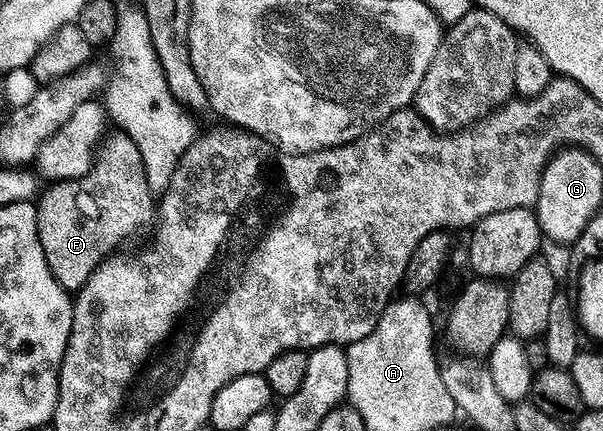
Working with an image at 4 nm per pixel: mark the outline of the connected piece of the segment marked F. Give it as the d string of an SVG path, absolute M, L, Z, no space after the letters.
M112 130L105 135L93 161L92 169L84 176L79 176L77 180L58 180L49 183L47 187L41 191L36 204L36 221L38 222L38 242L42 242L42 254L46 254L46 262L50 266L52 276L67 290L79 290L90 278L90 274L94 274L94 270L103 260L107 260L113 255L139 228L144 228L153 223L154 220L154 193L150 190L150 186L146 182L146 166L142 162L142 154L138 150L138 146L128 135L122 130Z

